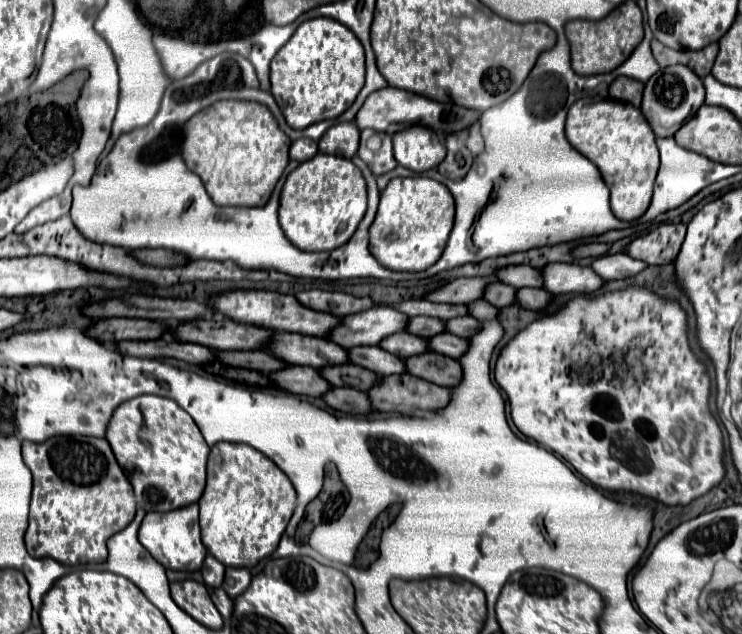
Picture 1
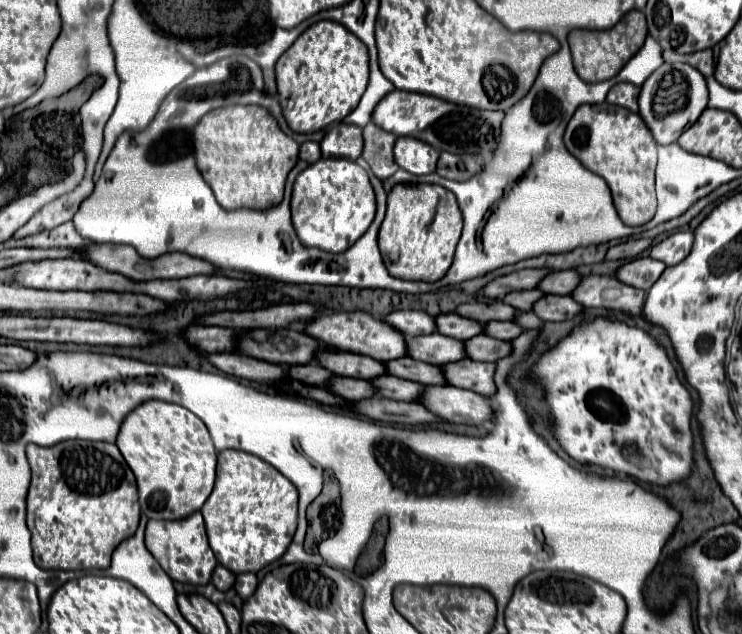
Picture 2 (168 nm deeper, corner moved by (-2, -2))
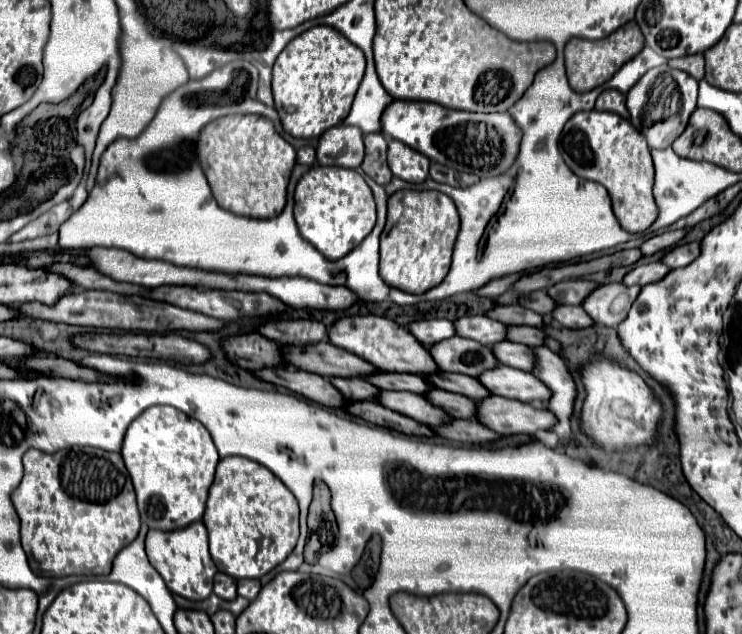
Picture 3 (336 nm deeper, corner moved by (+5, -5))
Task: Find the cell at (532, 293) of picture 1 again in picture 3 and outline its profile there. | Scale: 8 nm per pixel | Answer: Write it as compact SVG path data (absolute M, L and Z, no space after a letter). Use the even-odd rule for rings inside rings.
M559 305L559 307L553 309L551 317L553 317L553 321L561 323L563 327L571 327L571 329L581 329L581 327L589 327L589 325L593 325L591 317L589 317L581 307Z

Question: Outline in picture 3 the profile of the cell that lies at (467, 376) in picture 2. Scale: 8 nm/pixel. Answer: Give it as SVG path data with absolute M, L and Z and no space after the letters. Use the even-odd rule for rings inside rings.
M499 365L497 369L489 369L479 375L479 383L493 395L505 397L505 399L517 399L517 401L547 401L549 391L541 381L535 381L533 375Z

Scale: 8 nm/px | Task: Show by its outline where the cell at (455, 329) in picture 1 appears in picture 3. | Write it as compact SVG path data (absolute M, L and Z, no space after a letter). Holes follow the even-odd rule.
M509 325L507 327L507 339L513 343L523 343L527 347L535 347L535 345L543 345L545 333L537 327L529 327L529 325Z

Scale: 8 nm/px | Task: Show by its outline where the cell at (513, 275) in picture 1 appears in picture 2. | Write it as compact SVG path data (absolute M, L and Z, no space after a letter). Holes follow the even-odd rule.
M560 270L548 274L538 288L546 294L572 294L572 288L576 288L578 284L580 284L580 274L576 270Z

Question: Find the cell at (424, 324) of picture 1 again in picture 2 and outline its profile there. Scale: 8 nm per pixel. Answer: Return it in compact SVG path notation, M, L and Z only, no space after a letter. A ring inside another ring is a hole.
M456 312L452 314L440 314L436 318L436 326L438 326L438 332L444 334L444 336L452 336L456 340L470 340L478 334L484 334L484 324L482 322L476 322L472 318L464 318Z

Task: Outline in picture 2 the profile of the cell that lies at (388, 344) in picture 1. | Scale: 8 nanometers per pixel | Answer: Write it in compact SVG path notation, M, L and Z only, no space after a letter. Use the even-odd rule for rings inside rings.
M440 332L428 336L410 336L408 338L408 354L422 362L430 362L436 366L444 366L448 362L460 362L466 358L464 342L448 338Z

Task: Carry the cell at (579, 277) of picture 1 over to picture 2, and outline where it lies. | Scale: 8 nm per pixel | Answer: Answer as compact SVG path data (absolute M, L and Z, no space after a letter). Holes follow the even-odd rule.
M584 276L572 298L584 308L618 310L628 316L638 316L644 304L644 290L628 286L610 276Z

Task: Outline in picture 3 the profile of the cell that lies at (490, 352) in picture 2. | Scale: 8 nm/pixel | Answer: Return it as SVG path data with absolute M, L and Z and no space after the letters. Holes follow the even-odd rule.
M501 341L493 347L493 355L495 355L497 361L501 361L501 365L517 367L517 369L523 369L523 371L529 371L533 367L533 353L525 345Z

